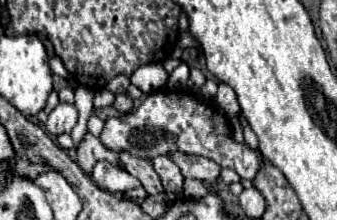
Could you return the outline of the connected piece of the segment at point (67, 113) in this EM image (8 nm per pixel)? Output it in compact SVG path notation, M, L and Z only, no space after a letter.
M59 102L55 110L49 114L45 128L49 134L59 136L63 132L71 132L71 128L77 124L77 108L73 104L63 104Z

